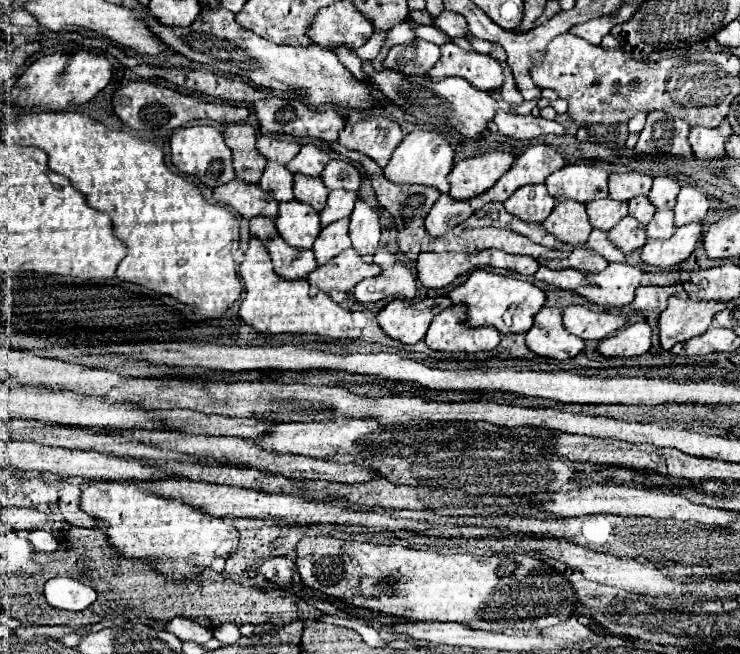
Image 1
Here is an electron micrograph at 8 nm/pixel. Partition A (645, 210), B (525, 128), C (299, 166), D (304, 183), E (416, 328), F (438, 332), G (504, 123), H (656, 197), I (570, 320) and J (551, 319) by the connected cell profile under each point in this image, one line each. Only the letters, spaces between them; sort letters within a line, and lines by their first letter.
A
B G
C
D
E
F
H
I
J

